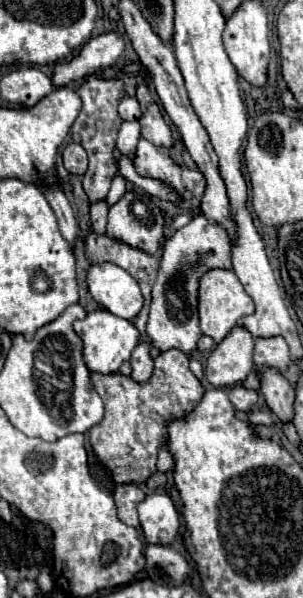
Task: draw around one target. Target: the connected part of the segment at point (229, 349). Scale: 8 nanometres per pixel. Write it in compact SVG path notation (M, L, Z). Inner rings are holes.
M233 327L227 337L211 351L205 377L213 387L233 387L253 371L255 339L245 327Z

